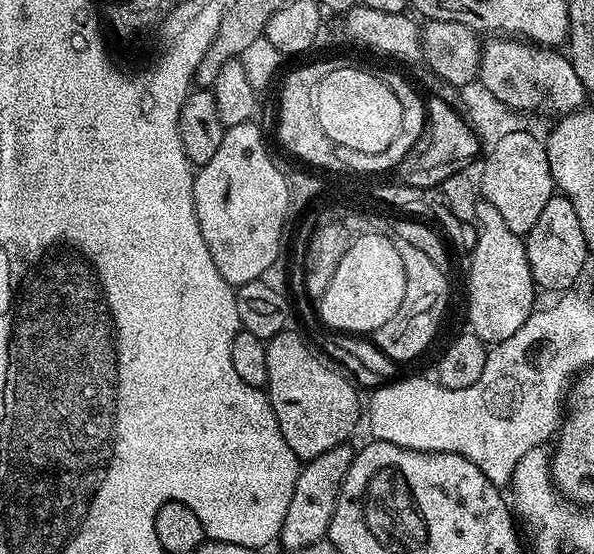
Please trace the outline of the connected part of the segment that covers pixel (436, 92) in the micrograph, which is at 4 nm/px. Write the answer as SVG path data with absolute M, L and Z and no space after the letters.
M424 69L418 73L419 79L430 89L428 90L433 96L442 99L446 104L454 106L454 109L462 119L464 119L466 125L472 129L476 134L479 144L483 148L489 149L500 142L501 138L506 137L510 132L527 132L528 134L535 136L537 140L545 142L545 140L551 135L555 122L547 116L541 116L537 113L522 114L516 112L510 107L504 105L502 101L497 100L495 96L483 83L474 80L468 85L464 85L462 88L457 88L454 84L443 81L435 72L428 72Z

